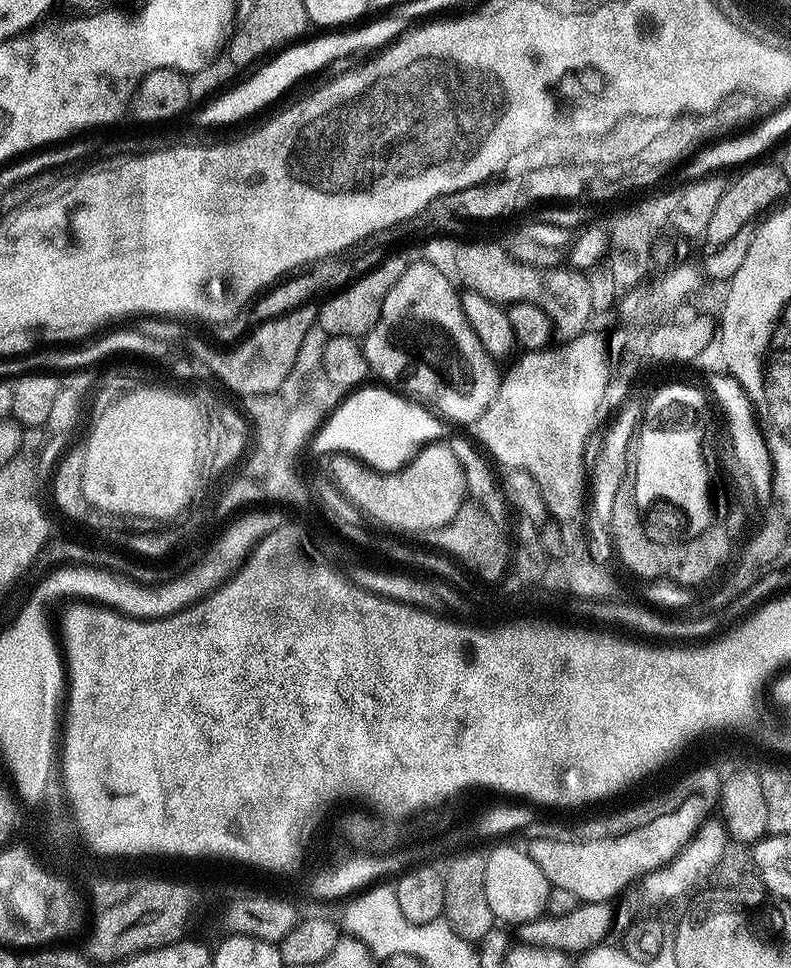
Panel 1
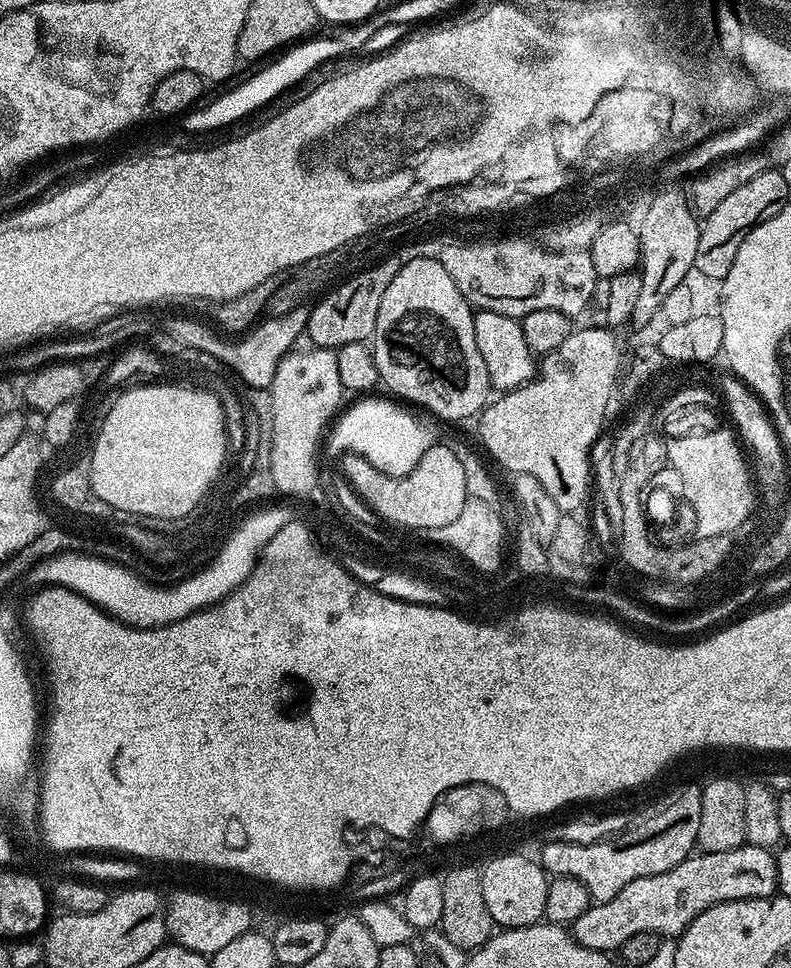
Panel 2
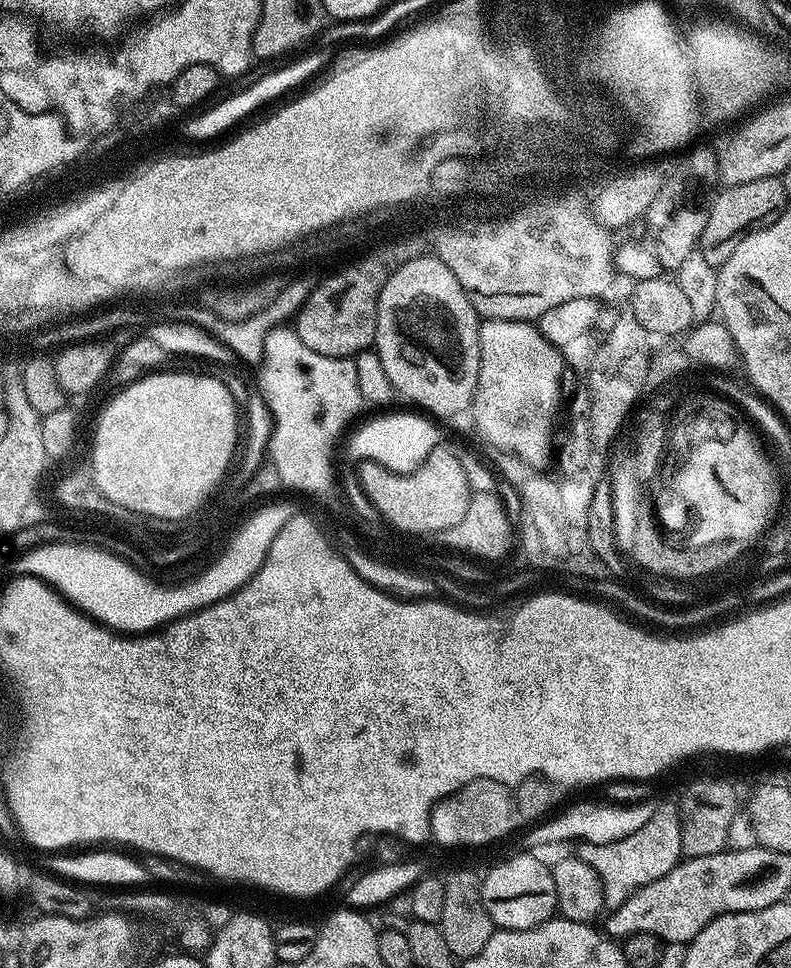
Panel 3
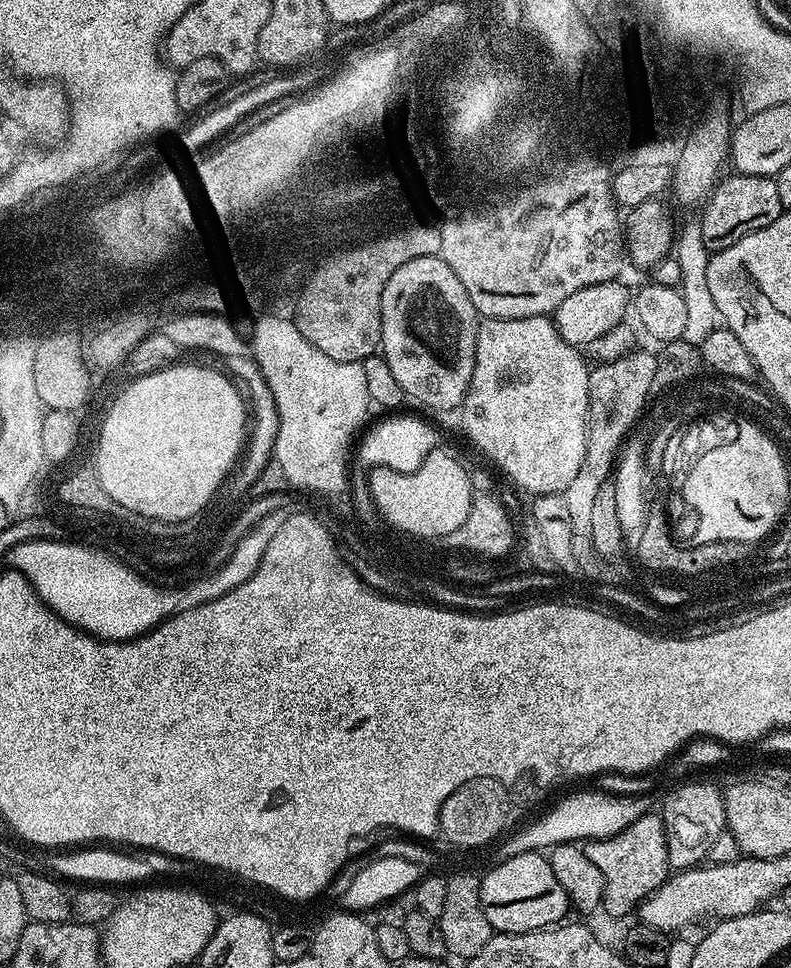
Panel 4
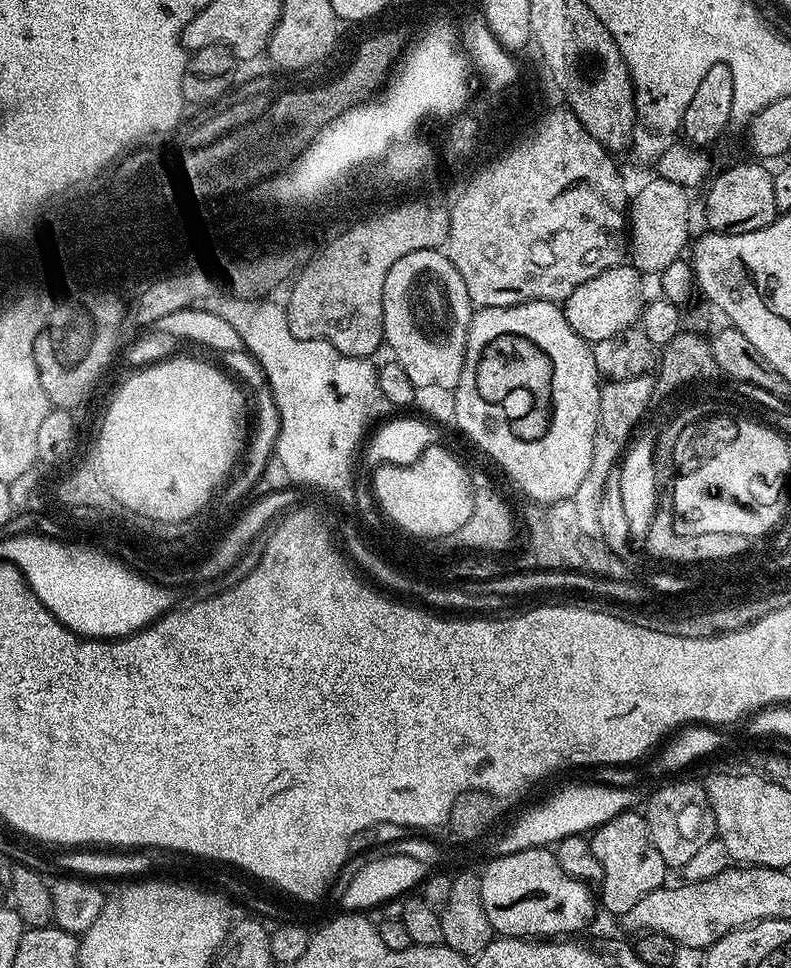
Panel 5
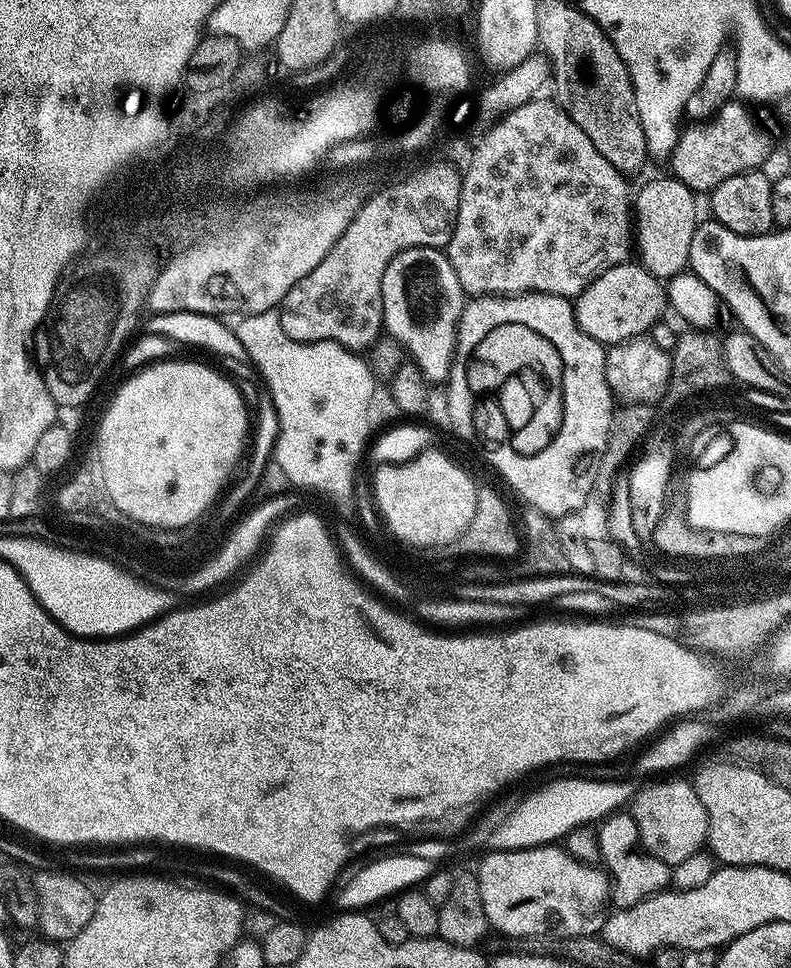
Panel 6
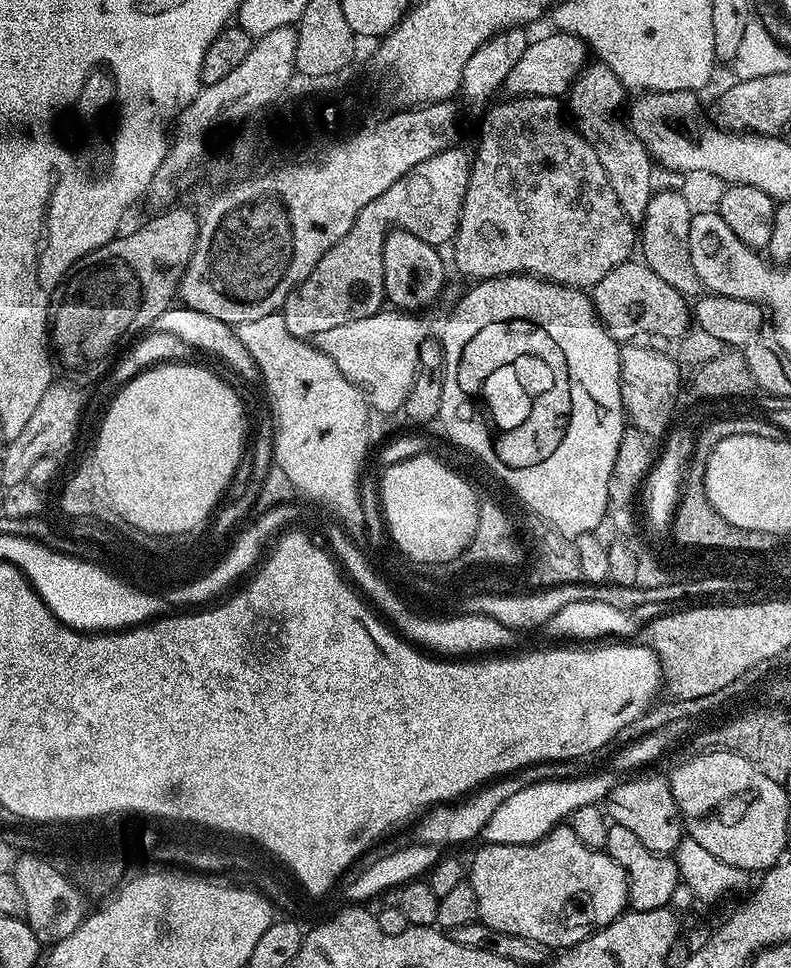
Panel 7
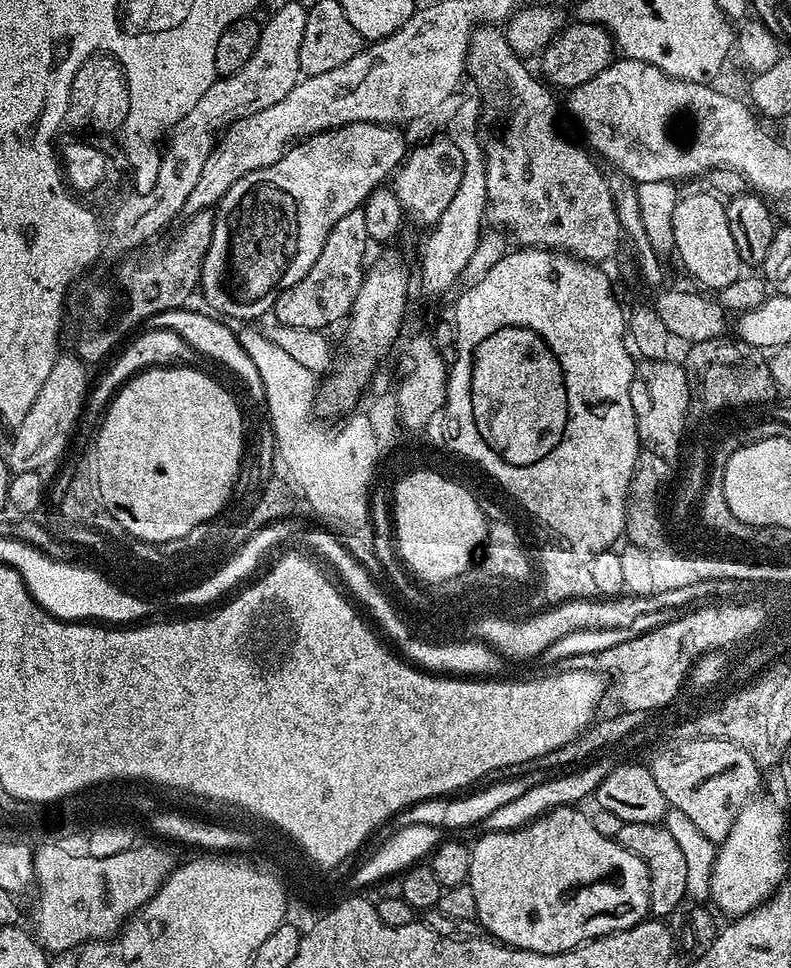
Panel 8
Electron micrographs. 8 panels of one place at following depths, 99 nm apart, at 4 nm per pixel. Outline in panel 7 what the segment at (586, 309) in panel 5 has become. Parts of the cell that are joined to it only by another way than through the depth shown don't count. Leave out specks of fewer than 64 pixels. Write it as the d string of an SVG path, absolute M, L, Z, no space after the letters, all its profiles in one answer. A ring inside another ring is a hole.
M635 259L614 266L606 278L595 284L590 295L604 329L618 342L632 342L652 334L662 334L676 342L688 335L694 320L686 297L658 278L645 263Z

